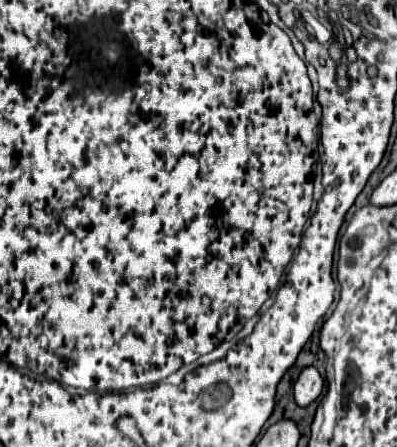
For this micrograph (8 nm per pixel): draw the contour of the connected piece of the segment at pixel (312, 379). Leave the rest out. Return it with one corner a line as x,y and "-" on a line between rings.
309,366
309,368
305,368
301,372
301,376
299,376
299,380
297,380
293,390
295,390
297,406
307,408
311,402
315,402
321,396
321,392
323,392
323,378
313,366

